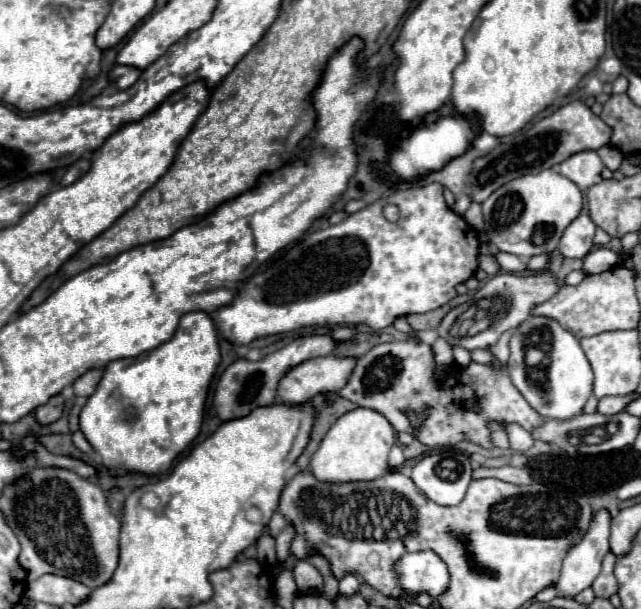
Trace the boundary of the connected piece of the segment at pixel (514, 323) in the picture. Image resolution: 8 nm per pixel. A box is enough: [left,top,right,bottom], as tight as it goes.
[449,268,559,350]

